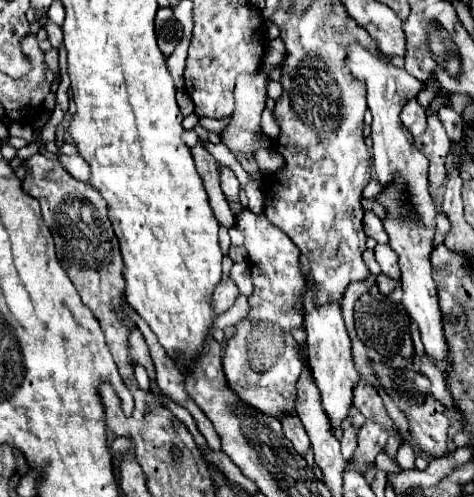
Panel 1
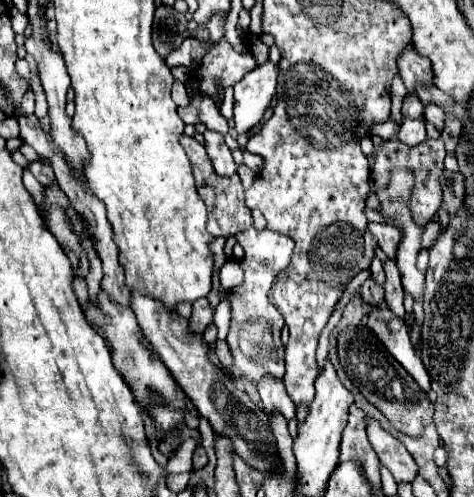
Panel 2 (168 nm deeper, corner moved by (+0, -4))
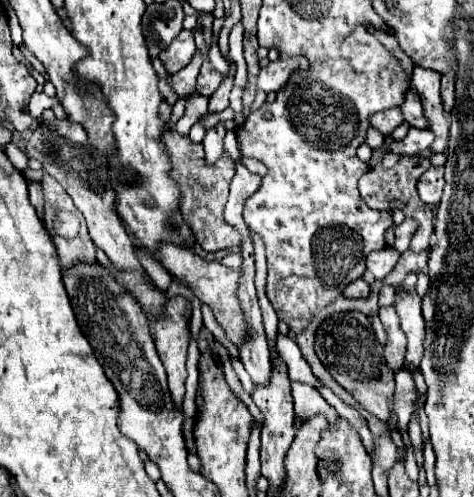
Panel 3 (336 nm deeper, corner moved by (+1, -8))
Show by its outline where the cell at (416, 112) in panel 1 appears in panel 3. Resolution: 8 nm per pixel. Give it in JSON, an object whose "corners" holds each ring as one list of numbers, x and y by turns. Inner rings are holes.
{"corners":[[410,128,406,138,390,142,390,152,394,152,394,154,420,154,430,148,432,140,434,140,434,134,430,130]]}

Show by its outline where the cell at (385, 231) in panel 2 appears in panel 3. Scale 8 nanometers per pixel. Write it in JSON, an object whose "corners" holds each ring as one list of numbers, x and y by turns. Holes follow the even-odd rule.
{"corners":[[404,218,404,222,400,226,396,226,396,242,394,242,394,250,398,252,406,252,410,248,410,240,414,236,418,228,418,222,414,218]]}

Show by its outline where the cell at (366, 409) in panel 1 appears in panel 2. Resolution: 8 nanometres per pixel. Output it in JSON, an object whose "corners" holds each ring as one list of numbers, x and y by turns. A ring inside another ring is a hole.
{"corners":[[365,416,365,424,369,442,377,452,379,460,383,462,383,466,391,470,395,480,413,480,417,474,417,464,413,456,407,452,407,448,387,430,383,430,381,424,371,416]]}

